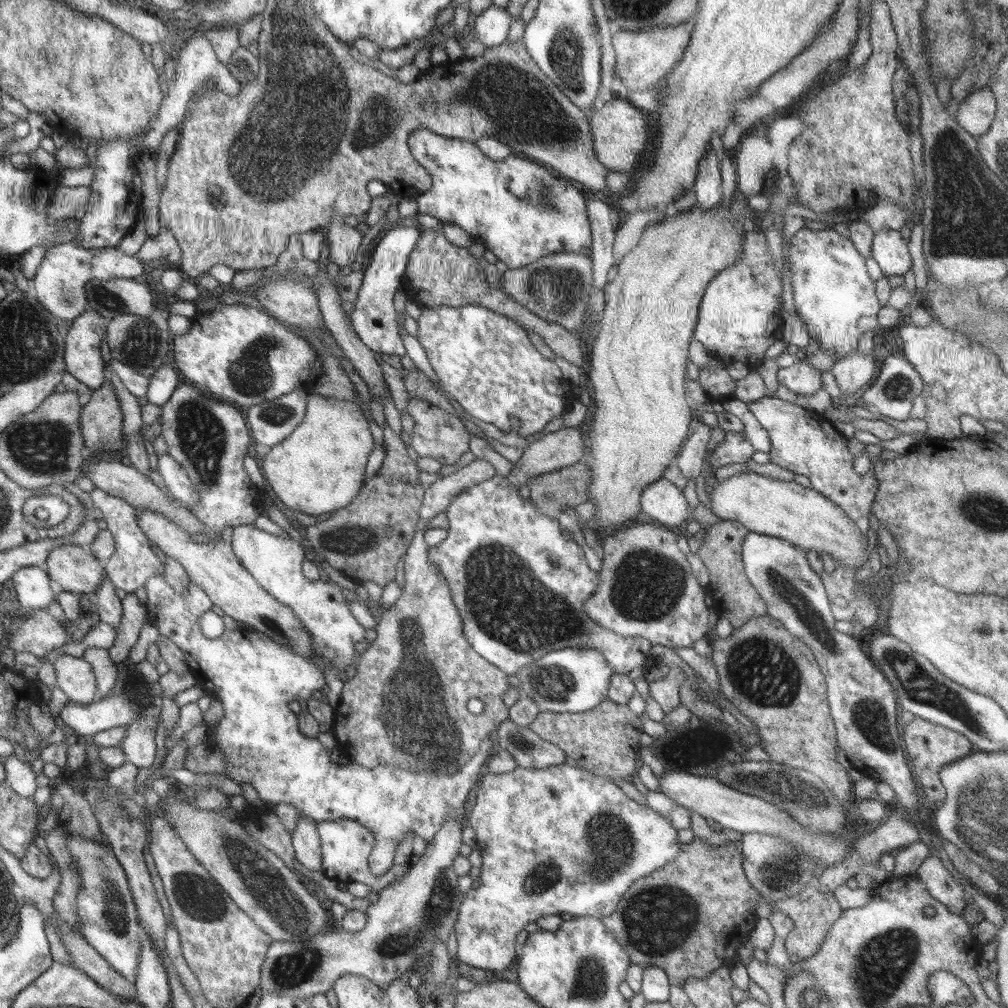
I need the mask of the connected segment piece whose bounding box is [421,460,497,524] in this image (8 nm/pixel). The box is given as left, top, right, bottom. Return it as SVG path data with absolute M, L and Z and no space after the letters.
M473 460L471 464L463 466L461 470L449 474L449 476L439 476L429 488L427 488L427 498L423 498L423 508L421 516L425 524L439 512L445 512L463 490L471 490L471 486L477 486L479 482L485 482L493 478L497 472L491 462L487 460Z

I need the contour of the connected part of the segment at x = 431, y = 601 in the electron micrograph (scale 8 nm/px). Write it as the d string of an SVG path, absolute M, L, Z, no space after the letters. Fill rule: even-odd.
M423 528L423 530L417 530L415 532L415 540L411 542L411 546L409 546L409 550L407 550L407 554L405 554L405 558L403 558L403 592L401 592L401 596L399 596L399 600L393 604L393 606L389 606L389 608L385 608L385 610L381 610L379 614L377 614L377 626L375 626L375 636L371 638L371 642L369 642L369 648L367 650L363 650L361 654L359 654L359 660L357 660L357 664L355 664L355 670L353 670L353 674L349 676L349 680L347 680L347 684L343 686L343 694L341 694L341 698L339 698L339 704L337 704L337 708L333 708L333 724L331 724L331 732L333 732L333 736L335 736L335 742L337 742L337 748L341 750L341 754L351 762L351 764L359 764L359 766L363 766L363 768L377 768L377 766L395 766L395 768L403 768L403 770L407 770L407 772L429 772L429 774L455 774L455 772L459 772L467 762L471 762L471 758L475 758L475 754L479 752L479 748L481 748L481 742L489 736L489 734L493 734L493 730L501 724L501 722L505 722L507 718L509 718L509 702L511 700L515 700L517 696L519 696L519 692L517 692L517 688L513 688L513 686L509 686L507 684L507 674L503 672L503 670L499 670L495 664L491 664L491 662L487 662L479 652L475 652L469 644L469 640L467 640L467 636L465 636L465 632L463 632L463 620L461 620L461 614L459 614L459 610L457 610L457 606L455 606L455 602L451 600L451 588L449 588L449 584L447 584L447 580L443 578L443 574L439 572L439 568L429 560L429 546L423 542L423 534L425 534L425 530L427 528ZM471 698L479 698L481 702L483 702L483 712L481 714L475 714L475 712L471 712L469 710L469 700Z

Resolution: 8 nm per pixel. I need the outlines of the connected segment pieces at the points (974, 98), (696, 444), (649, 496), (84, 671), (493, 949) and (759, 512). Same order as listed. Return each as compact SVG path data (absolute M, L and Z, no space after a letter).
M981 88L969 94L967 98L959 100L955 120L973 138L979 138L979 136L985 136L987 130L991 128L995 112L997 112L997 104L995 104L993 92L987 88Z
M693 424L691 432L687 434L687 438L683 440L683 446L681 446L681 452L675 456L673 460L673 466L679 468L679 472L687 478L697 478L699 476L699 470L701 466L705 464L705 446L707 442L711 440L711 434L709 434L709 426L701 426L701 424Z
M663 476L657 482L651 482L651 486L645 486L645 490L641 490L639 508L651 520L675 532L683 530L683 526L691 520L691 516L687 516L689 506L683 498L683 492Z
M57 656L53 662L57 688L63 690L71 704L87 706L97 700L97 688L91 666L83 658L73 656Z
M567 764L545 770L515 768L507 774L485 774L477 786L477 804L467 816L481 852L481 884L475 890L471 888L467 902L459 906L459 920L453 930L457 940L453 962L467 964L479 974L503 972L515 958L515 934L537 918L565 912L573 918L591 916L603 920L613 914L633 880L647 878L677 856L681 844L677 842L677 830L669 822L649 806L627 798L615 782Z
M737 472L727 480L717 480L711 494L707 494L711 510L723 522L739 522L749 532L783 538L803 552L815 550L817 554L829 554L835 564L847 568L861 568L867 562L867 536L819 492L803 488L795 482L779 482L763 478L755 472Z

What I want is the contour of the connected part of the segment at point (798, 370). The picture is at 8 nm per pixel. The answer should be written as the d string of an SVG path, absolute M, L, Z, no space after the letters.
M809 354L803 360L797 360L793 366L783 368L777 372L777 382L781 386L785 386L789 392L793 392L795 396L811 396L817 390L821 390L821 372L811 370L811 366L807 364Z

